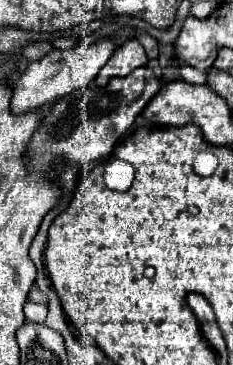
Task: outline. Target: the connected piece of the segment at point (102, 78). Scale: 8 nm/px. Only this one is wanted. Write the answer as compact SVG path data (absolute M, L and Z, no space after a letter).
M128 40L124 42L114 56L106 62L106 66L98 72L96 76L96 86L104 86L108 84L110 78L114 76L128 76L134 68L146 64L146 52L142 48L142 44L138 40Z

